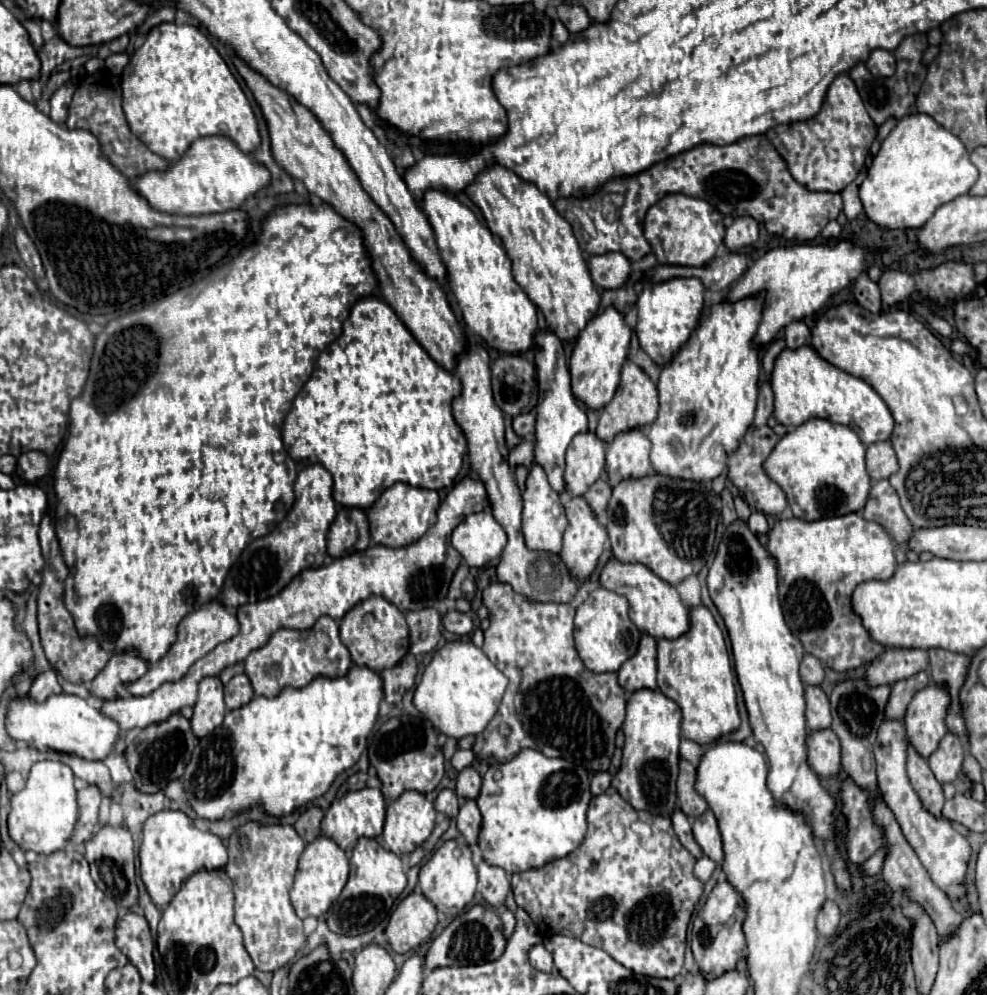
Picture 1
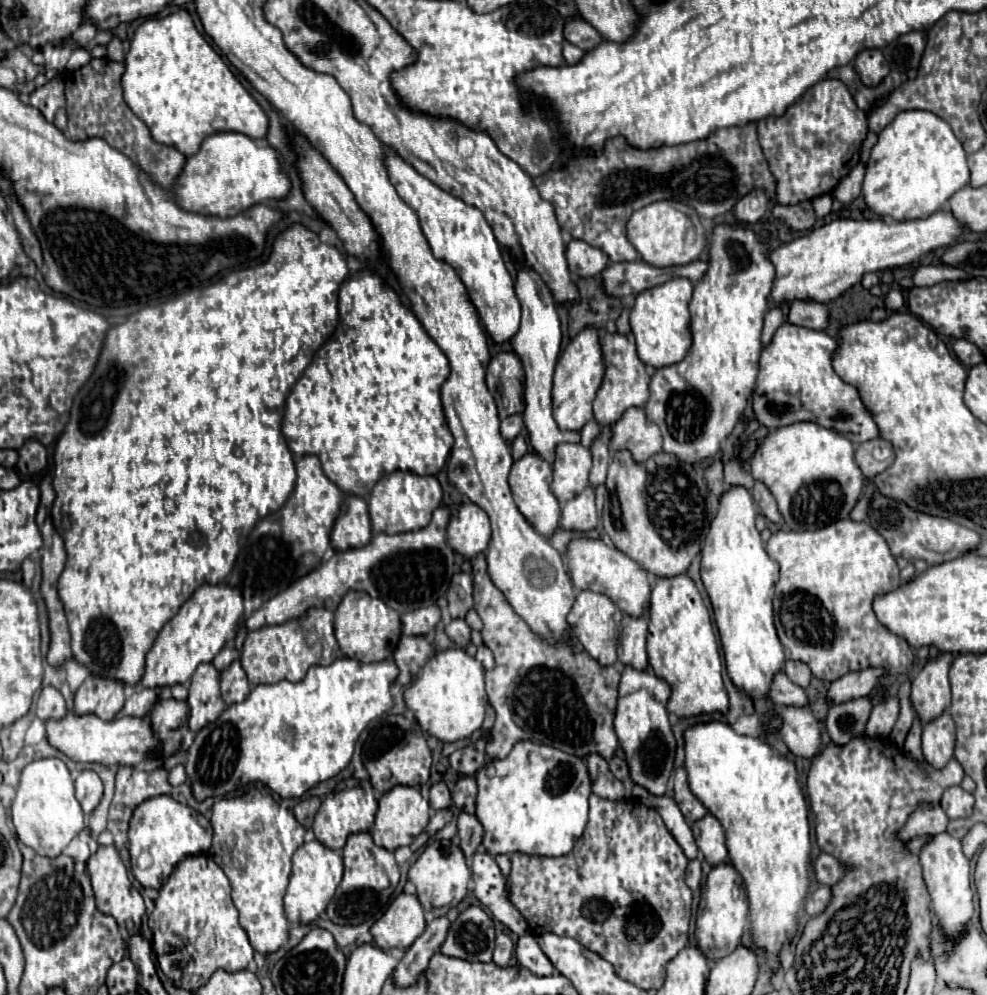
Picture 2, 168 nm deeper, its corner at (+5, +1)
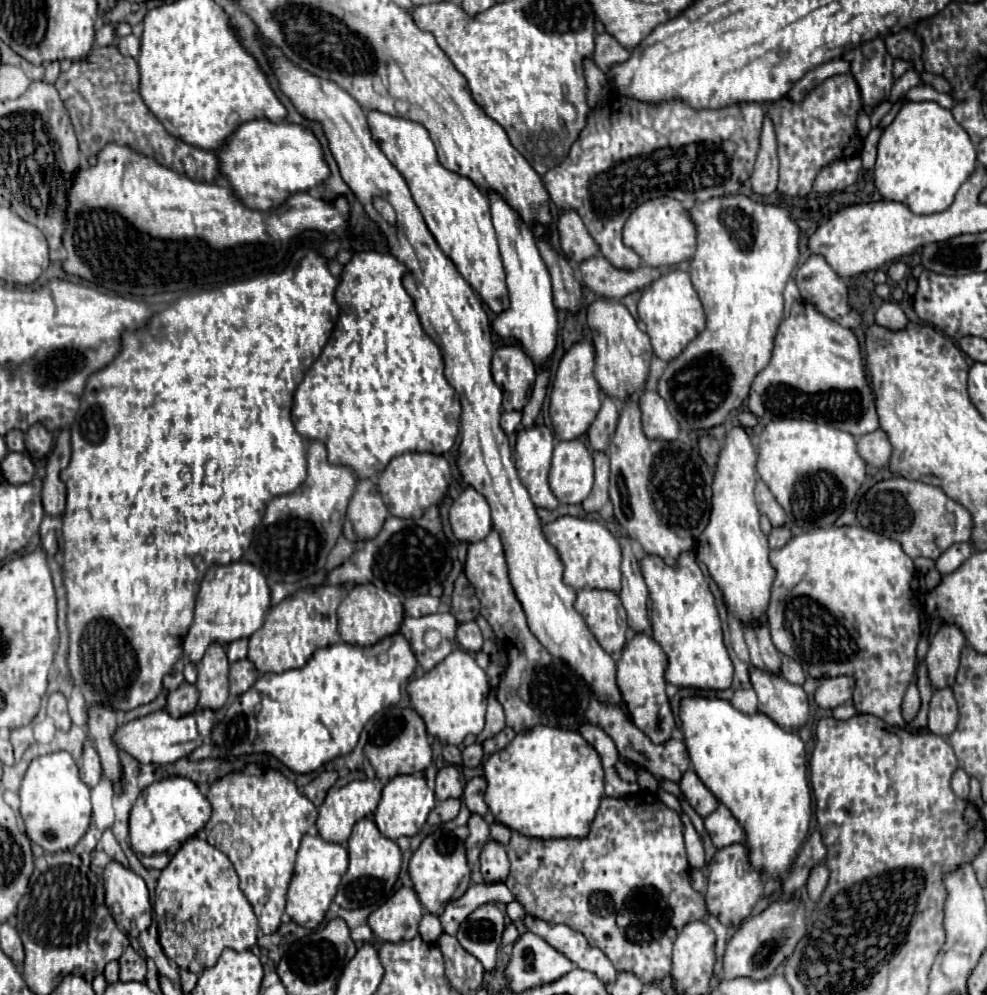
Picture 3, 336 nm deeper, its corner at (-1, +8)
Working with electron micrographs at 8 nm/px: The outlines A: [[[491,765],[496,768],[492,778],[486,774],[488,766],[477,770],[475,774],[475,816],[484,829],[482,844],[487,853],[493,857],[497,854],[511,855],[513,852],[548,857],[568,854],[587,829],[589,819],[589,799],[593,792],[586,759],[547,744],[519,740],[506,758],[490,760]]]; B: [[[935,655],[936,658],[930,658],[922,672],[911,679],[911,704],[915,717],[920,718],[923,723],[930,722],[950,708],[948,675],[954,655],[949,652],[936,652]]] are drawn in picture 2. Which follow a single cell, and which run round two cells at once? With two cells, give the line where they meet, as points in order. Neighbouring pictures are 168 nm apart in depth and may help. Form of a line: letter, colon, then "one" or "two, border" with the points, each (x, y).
A: one
B: one

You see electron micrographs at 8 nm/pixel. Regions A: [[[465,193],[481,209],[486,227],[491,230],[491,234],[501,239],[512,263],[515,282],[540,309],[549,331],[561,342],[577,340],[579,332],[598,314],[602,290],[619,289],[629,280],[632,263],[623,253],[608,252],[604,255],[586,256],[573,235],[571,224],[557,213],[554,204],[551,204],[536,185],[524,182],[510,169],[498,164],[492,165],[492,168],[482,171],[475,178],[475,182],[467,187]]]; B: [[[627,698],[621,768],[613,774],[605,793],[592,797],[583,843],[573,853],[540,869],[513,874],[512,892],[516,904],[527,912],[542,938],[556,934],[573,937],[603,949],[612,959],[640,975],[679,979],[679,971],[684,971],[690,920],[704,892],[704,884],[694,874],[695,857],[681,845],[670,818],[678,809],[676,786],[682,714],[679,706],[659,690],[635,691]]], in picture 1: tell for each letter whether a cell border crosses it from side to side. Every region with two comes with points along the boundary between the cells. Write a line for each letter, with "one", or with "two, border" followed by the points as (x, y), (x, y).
A: two, border (588, 256), (587, 266), (590, 277), (601, 290)
B: two, border (611, 786), (637, 810), (645, 810), (651, 815), (669, 818)

